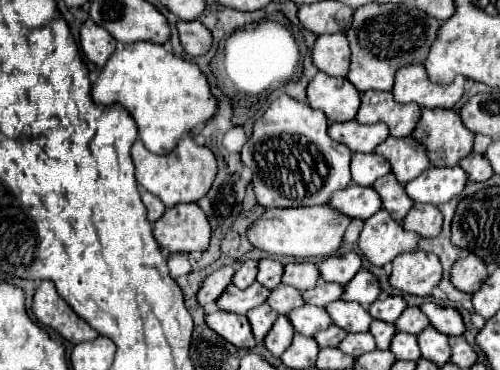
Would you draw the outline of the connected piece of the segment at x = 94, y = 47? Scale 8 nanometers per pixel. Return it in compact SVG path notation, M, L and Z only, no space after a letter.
M88 19L80 29L80 47L92 63L102 67L108 61L108 55L112 55L112 51L116 49L116 41L112 39L112 35L108 35L108 31Z

